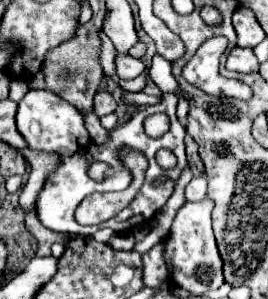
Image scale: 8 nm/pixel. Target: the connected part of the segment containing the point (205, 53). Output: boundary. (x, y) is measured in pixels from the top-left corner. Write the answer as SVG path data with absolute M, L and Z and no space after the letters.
M216 37L208 39L196 55L186 63L184 77L204 93L218 97L234 97L237 99L252 97L250 85L238 79L226 79L220 75L220 57L226 51L226 39Z

